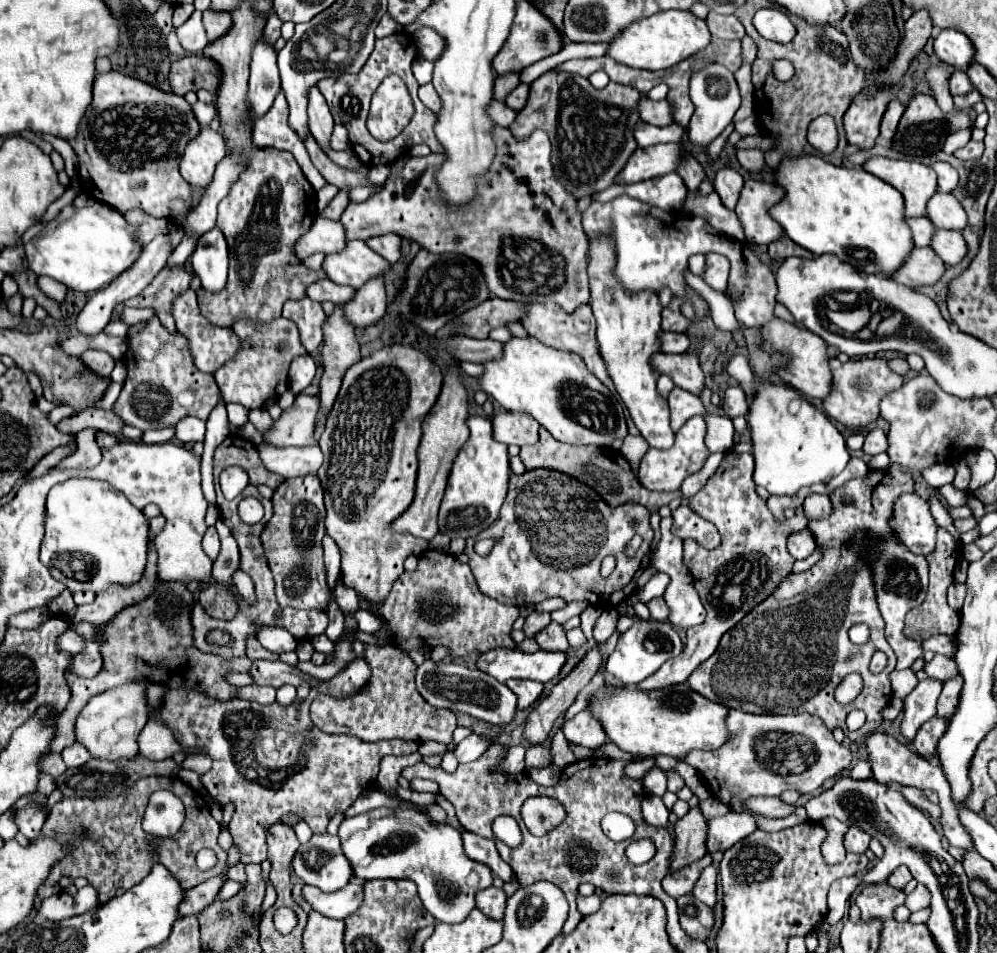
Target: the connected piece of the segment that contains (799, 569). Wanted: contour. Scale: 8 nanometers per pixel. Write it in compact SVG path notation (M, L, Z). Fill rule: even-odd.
M817 549L811 557L807 557L805 561L795 561L795 565L793 565L793 571L795 573L803 573L803 571L807 571L807 569L811 569L815 563L817 563L817 559L819 559L819 555L821 555L821 551Z

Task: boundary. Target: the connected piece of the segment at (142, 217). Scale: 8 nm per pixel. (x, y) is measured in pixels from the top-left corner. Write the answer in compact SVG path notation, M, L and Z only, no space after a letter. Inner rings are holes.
M133 209L133 211L127 211L123 217L125 217L131 225L139 227L139 231L141 231L141 243L143 243L143 245L151 243L151 241L155 239L155 235L167 233L167 225L169 225L169 221L151 217L151 215L145 213L145 211Z

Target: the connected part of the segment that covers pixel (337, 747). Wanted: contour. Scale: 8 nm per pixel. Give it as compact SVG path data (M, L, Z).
M355 659L349 663L337 677L325 681L323 687L315 687L309 692L309 697L297 709L297 701L287 709L279 703L273 705L259 705L245 699L233 701L217 701L199 693L189 695L187 689L167 689L165 687L165 701L161 705L159 717L169 725L175 739L179 741L183 751L199 749L213 759L213 767L201 775L201 783L207 793L217 799L221 805L229 801L235 805L233 817L229 821L229 833L233 837L233 845L241 853L241 863L263 863L267 857L267 829L275 823L281 823L285 813L293 813L301 817L313 833L325 833L329 819L335 813L347 811L353 801L373 785L379 773L379 761L383 755L409 755L417 751L417 743L409 743L405 739L391 739L391 741L375 741L363 743L361 739L349 735L329 735L317 729L309 717L309 705L319 693L334 691L336 698L346 697L361 690L371 679L371 669L365 659Z

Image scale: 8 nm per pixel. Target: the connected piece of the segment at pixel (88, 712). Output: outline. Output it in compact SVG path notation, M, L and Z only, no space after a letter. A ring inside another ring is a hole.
M125 683L125 685L113 687L111 691L95 695L87 703L87 707L81 711L81 715L77 719L75 737L93 757L107 759L107 761L135 759L139 755L137 737L139 737L141 729L145 727L145 723L147 723L145 685Z

